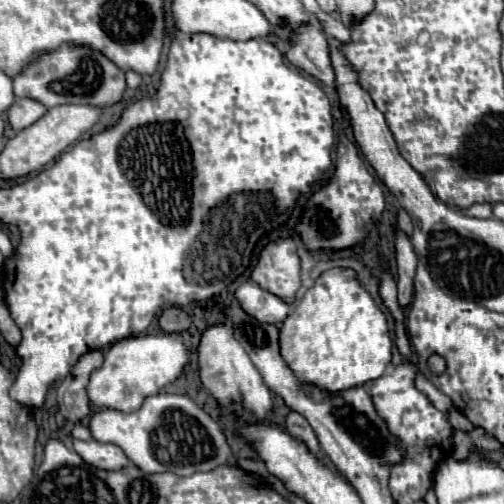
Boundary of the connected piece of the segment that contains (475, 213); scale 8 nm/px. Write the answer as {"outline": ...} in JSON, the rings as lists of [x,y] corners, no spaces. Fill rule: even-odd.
{"outline":[[[480,203],[480,205],[472,205],[464,211],[468,217],[478,217],[478,219],[486,219],[492,217],[492,205],[490,203]]]}

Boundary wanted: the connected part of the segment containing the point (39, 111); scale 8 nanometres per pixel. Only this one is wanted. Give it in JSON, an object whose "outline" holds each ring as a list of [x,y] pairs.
{"outline":[[[16,99],[14,105],[8,111],[8,119],[14,131],[20,131],[24,127],[30,127],[32,123],[36,123],[48,109],[44,105],[40,105],[38,101],[32,99]]]}

